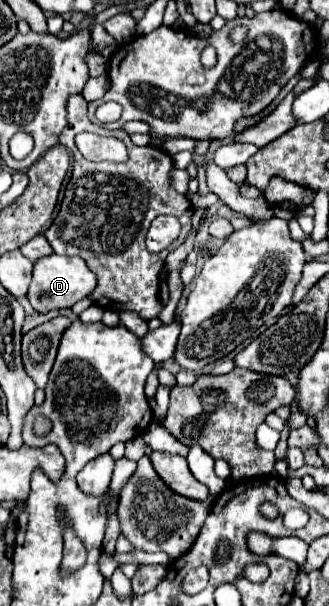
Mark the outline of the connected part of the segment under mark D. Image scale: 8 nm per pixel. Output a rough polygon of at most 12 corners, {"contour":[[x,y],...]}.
{"contour":[[43,256],[27,292],[37,312],[71,308],[97,286],[77,256]]}

